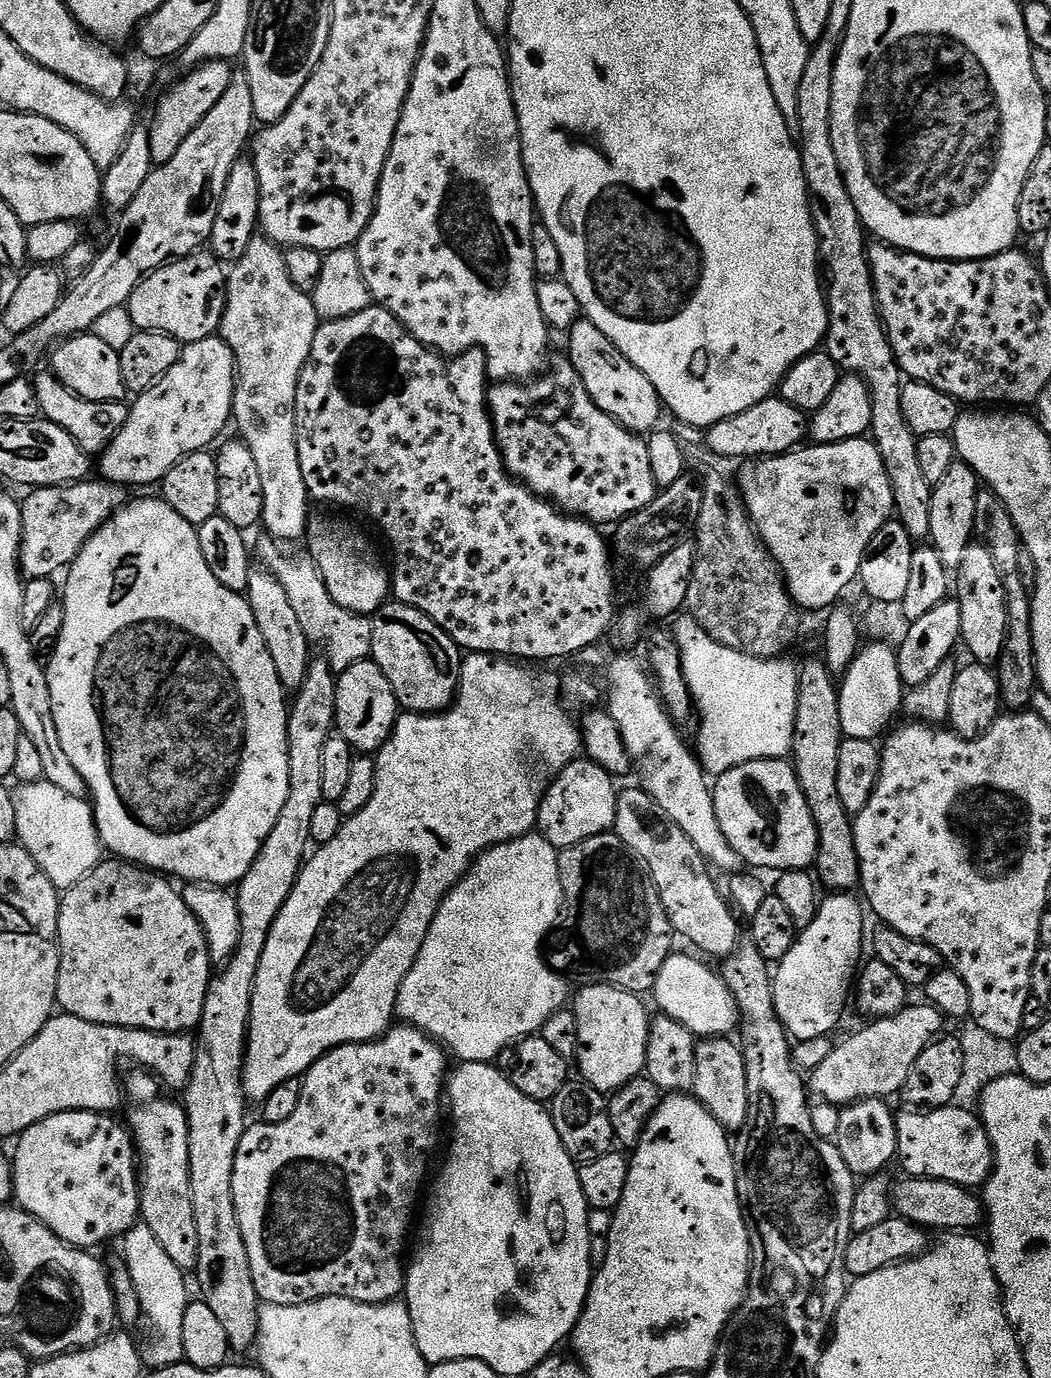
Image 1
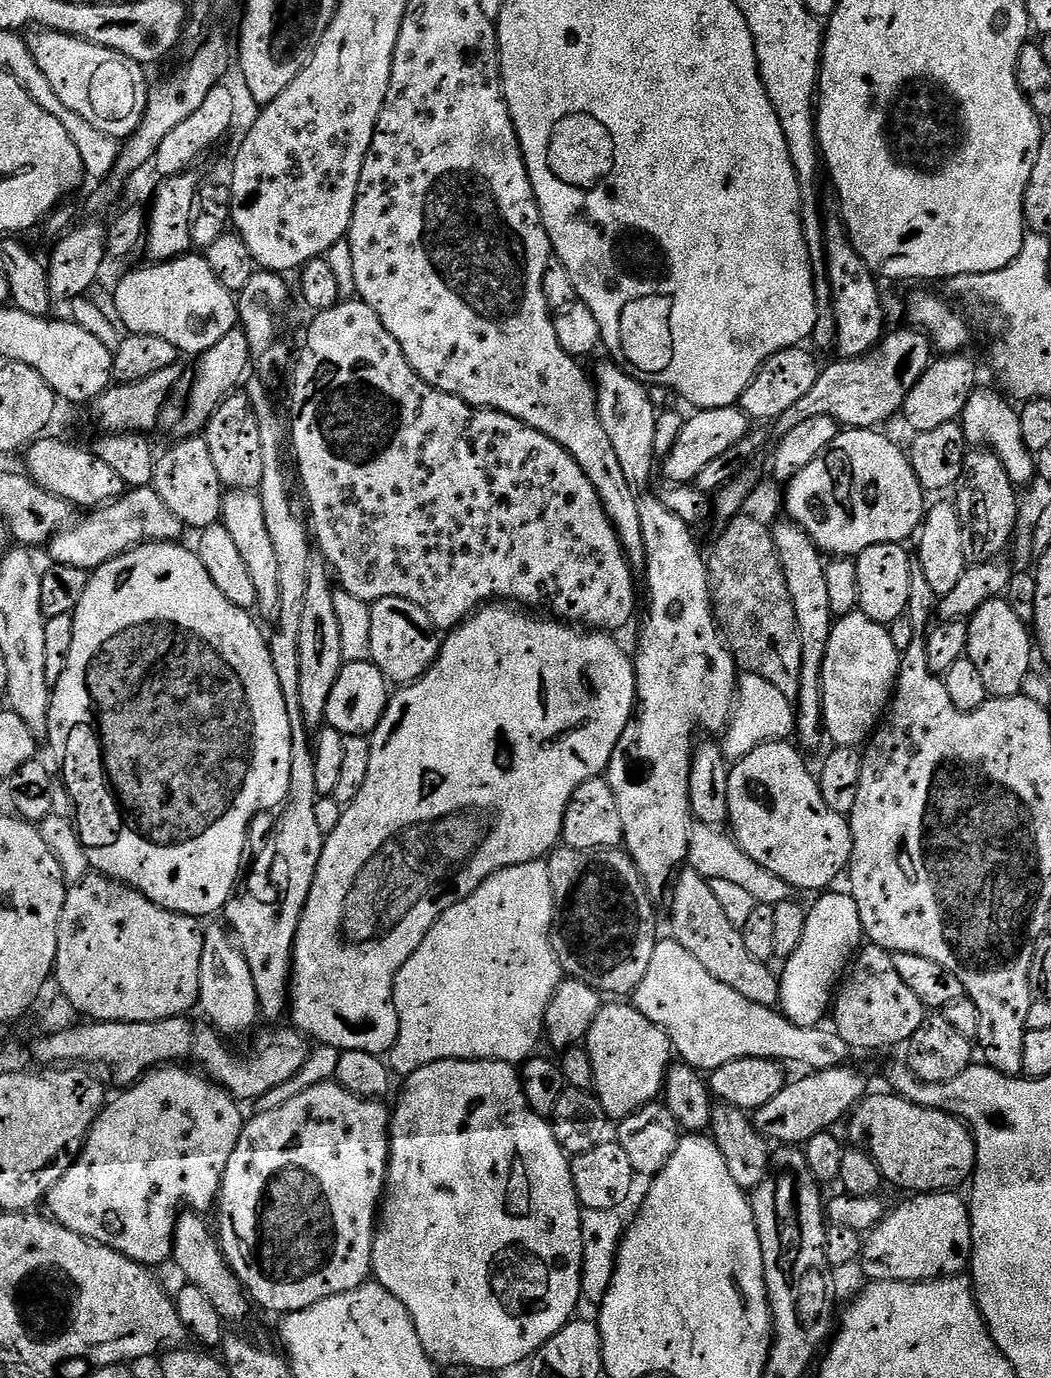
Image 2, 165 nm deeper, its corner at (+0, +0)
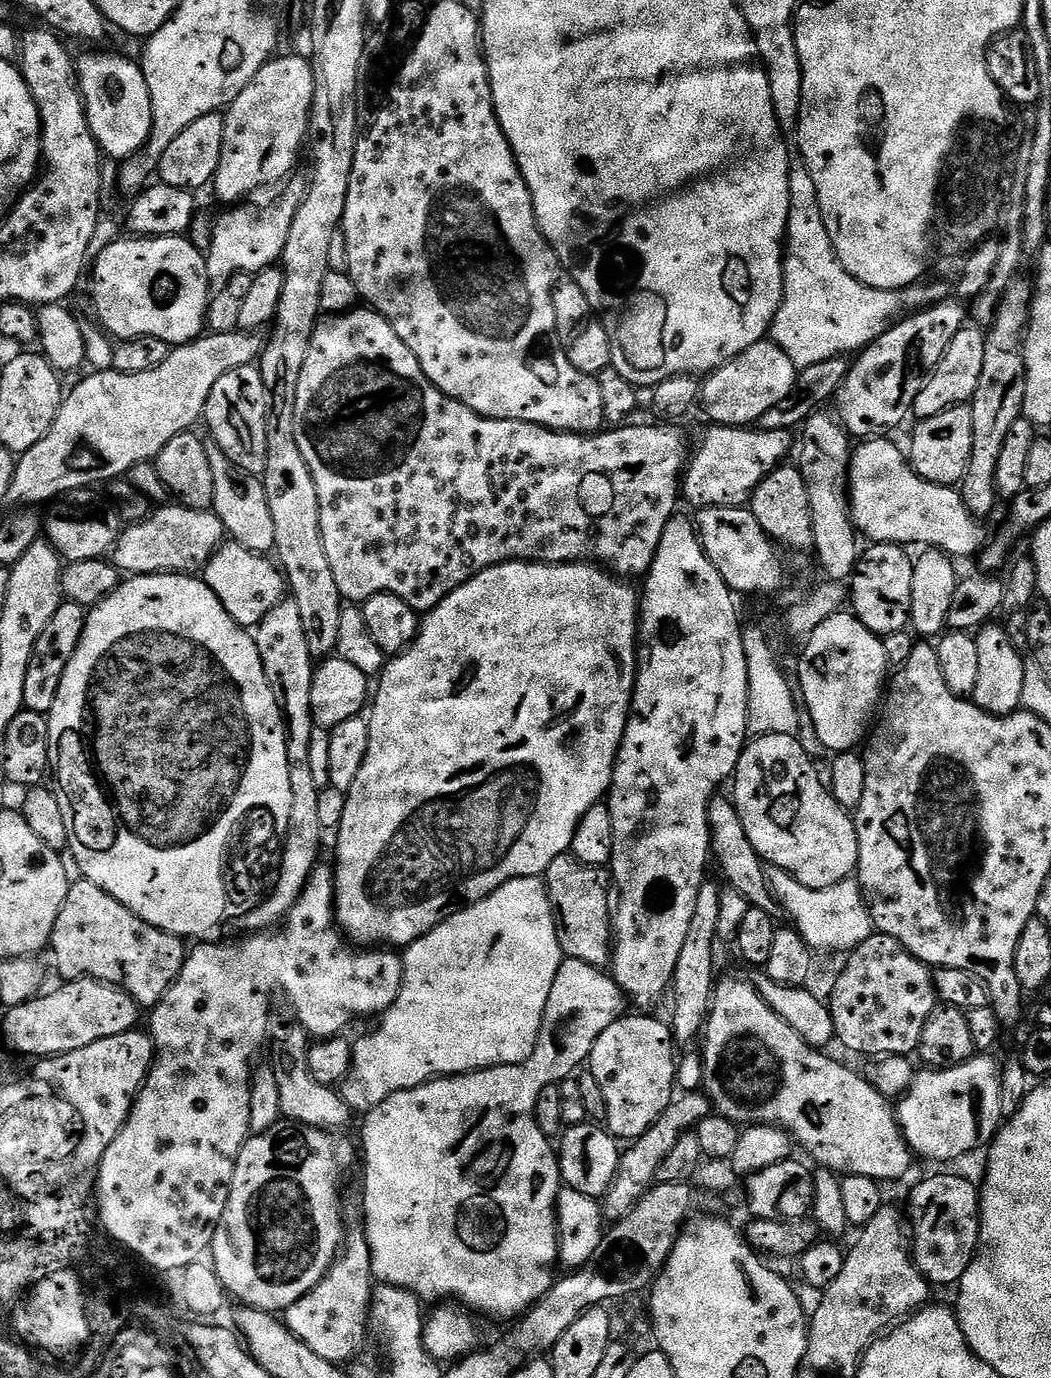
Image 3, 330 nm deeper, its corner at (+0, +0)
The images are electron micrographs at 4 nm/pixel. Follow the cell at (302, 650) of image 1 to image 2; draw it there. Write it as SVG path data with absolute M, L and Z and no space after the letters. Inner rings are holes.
M225 491L220 519L226 530L230 530L230 538L236 544L238 554L250 573L254 582L256 608L268 618L275 617L280 610L278 602L278 558L275 557L274 542L266 530L266 514L262 514L262 502L259 491L241 492Z

